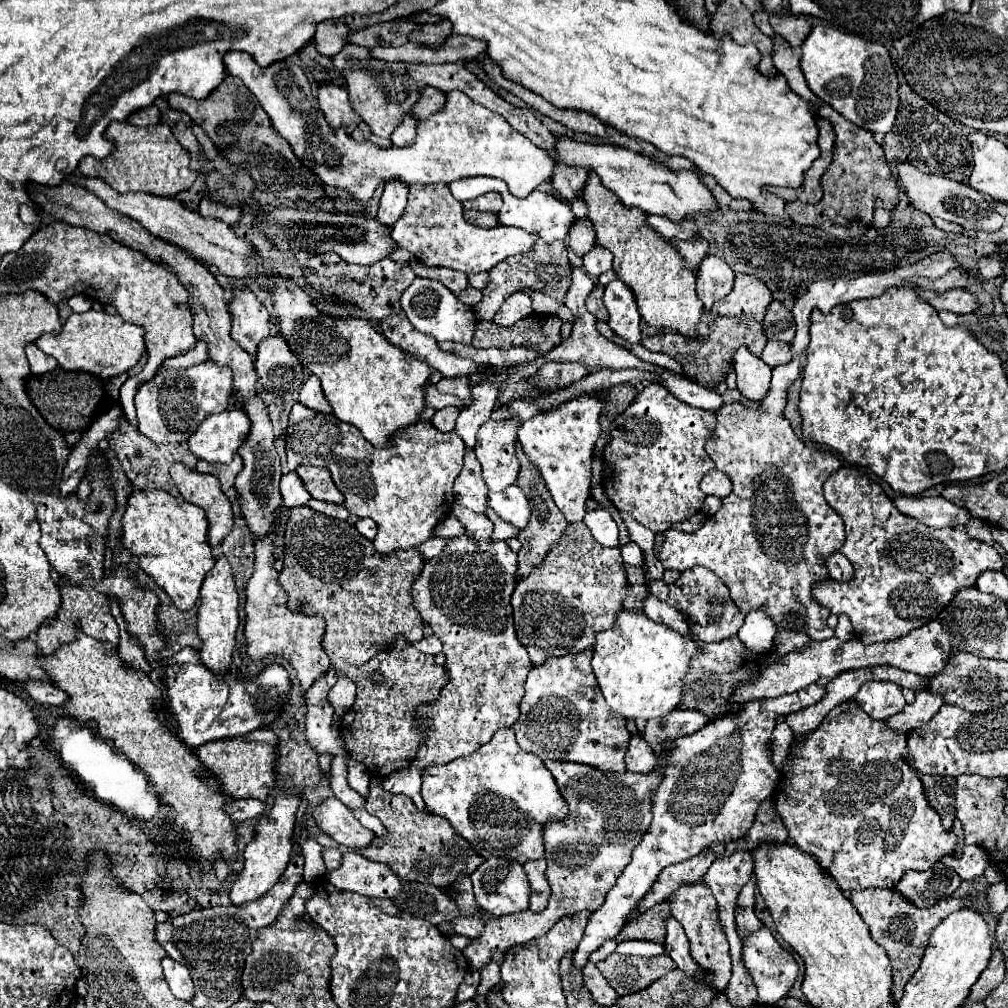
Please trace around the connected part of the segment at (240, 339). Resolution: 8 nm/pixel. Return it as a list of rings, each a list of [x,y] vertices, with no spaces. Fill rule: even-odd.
[[[235,288],[229,302],[229,312],[233,316],[231,338],[253,358],[257,356],[257,346],[269,336],[269,312],[251,292]]]

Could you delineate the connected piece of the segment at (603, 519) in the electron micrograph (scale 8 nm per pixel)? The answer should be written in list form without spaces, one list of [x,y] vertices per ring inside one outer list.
[[[603,508],[589,510],[587,516],[583,518],[583,522],[589,526],[595,540],[601,542],[603,546],[619,546],[617,524],[613,522],[613,516],[607,510],[603,510]]]

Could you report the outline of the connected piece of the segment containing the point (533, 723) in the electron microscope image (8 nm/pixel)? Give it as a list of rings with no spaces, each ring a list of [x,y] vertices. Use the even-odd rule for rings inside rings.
[[[589,650],[575,656],[549,658],[549,662],[533,666],[519,708],[521,716],[513,724],[513,730],[525,752],[533,752],[541,760],[585,762],[599,770],[625,772],[623,756],[631,732],[625,728],[625,718],[609,710],[591,670]]]

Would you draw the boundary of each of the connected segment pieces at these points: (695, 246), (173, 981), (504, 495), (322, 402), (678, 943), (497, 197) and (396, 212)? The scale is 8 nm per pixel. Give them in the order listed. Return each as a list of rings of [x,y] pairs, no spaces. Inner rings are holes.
[[[697,236],[697,238],[691,238],[689,242],[681,242],[681,240],[669,240],[669,244],[679,250],[681,258],[683,258],[683,264],[689,268],[689,270],[697,270],[699,262],[705,258],[707,254],[707,242]]]
[[[169,956],[163,958],[162,962],[163,973],[167,982],[169,982],[169,988],[171,992],[177,996],[177,998],[183,998],[183,1000],[193,1000],[195,996],[195,986],[193,986],[193,980],[191,980],[191,974],[185,966],[173,962]]]
[[[511,484],[509,488],[489,494],[489,506],[509,524],[517,526],[519,530],[527,526],[529,522],[531,508],[529,500],[527,500],[525,492],[517,486]]]
[[[315,374],[309,376],[309,380],[303,384],[301,394],[299,394],[299,402],[305,404],[307,408],[313,408],[315,412],[323,412],[323,414],[333,414],[325,394],[321,392],[321,384],[319,378]]]
[[[666,918],[666,940],[665,950],[667,954],[675,960],[675,964],[687,972],[687,974],[693,974],[693,976],[701,976],[701,968],[697,966],[697,962],[691,958],[689,954],[689,940],[685,934],[685,931],[675,918]]]
[[[489,192],[489,194],[483,194],[475,200],[467,200],[463,202],[463,208],[467,210],[487,210],[487,212],[499,212],[503,206],[503,198],[499,192]]]
[[[389,180],[385,184],[385,192],[381,196],[381,204],[379,204],[379,212],[377,212],[377,220],[385,226],[393,226],[397,222],[397,218],[403,214],[405,210],[405,202],[407,202],[407,194],[409,194],[409,186],[405,186],[405,182],[399,180]]]

